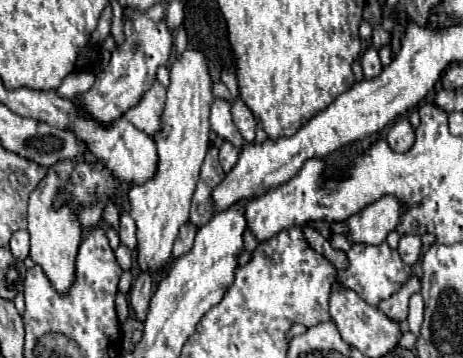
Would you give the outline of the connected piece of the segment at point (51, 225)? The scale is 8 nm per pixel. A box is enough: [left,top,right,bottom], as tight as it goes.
[28,160,82,294]

